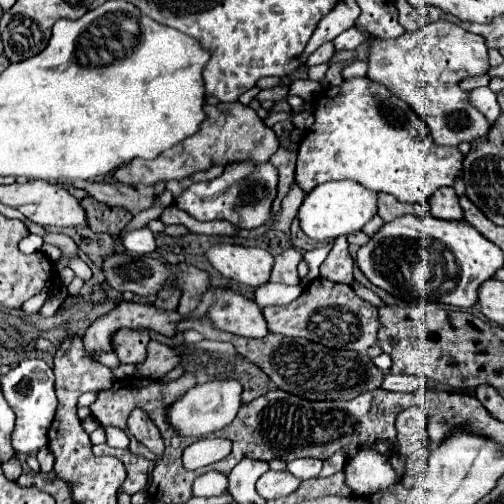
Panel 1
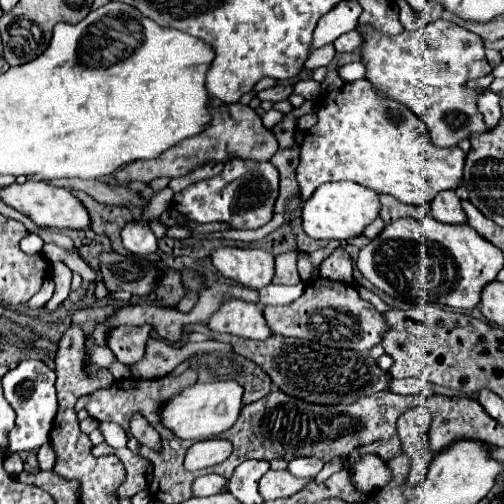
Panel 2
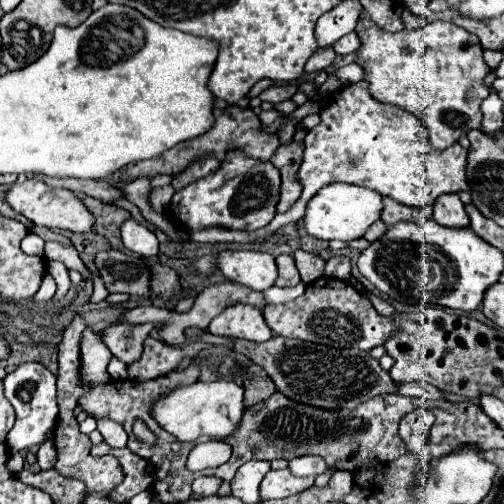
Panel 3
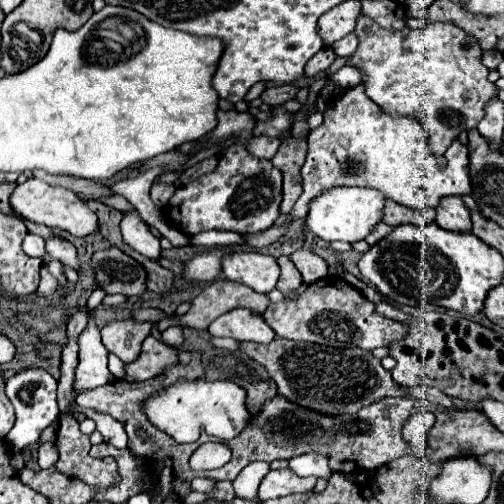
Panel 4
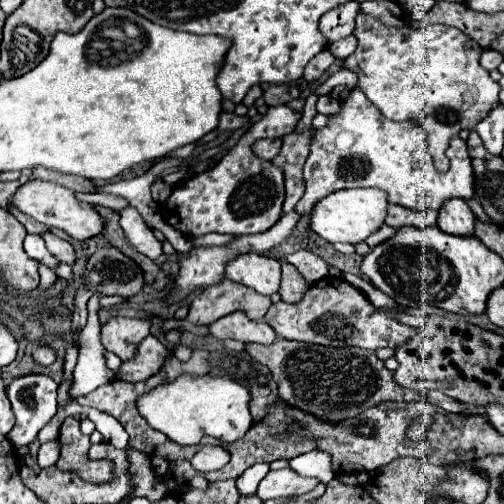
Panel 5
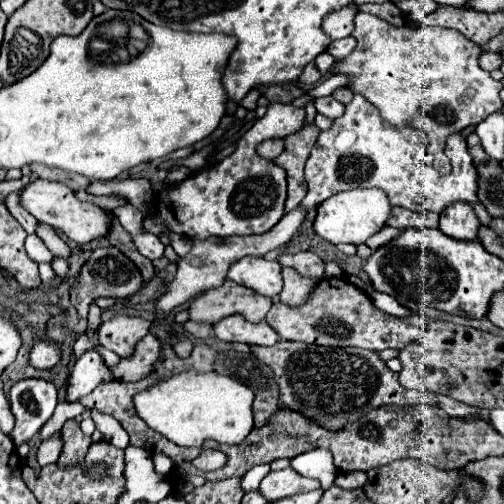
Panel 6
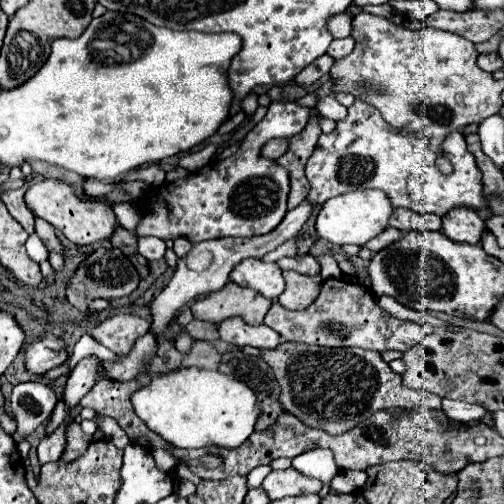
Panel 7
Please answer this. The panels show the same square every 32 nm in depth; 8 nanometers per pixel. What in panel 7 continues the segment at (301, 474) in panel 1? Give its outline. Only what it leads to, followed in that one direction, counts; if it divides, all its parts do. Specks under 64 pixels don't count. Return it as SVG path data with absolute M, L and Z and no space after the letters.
M324 448L308 450L292 460L292 466L304 476L312 476L324 482L324 490L328 490L330 480L336 476L338 466L334 464L334 454Z

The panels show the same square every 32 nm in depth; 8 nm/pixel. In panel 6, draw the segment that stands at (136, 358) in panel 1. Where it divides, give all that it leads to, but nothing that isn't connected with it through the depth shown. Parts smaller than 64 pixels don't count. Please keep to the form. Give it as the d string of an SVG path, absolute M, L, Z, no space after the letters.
M114 316L102 322L96 330L98 342L108 350L116 352L120 358L130 356L136 340L144 338L150 330L150 322L134 316Z

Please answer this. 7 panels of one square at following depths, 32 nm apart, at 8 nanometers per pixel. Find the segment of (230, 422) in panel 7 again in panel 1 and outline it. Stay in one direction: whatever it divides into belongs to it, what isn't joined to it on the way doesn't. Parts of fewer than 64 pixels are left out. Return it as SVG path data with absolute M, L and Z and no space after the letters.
M214 380L206 384L196 384L184 396L180 396L176 404L172 404L166 410L168 414L166 422L172 424L172 428L180 432L180 436L196 436L196 438L208 436L212 432L226 428L236 418L238 408L242 406L240 394L242 394L242 386L236 380Z

